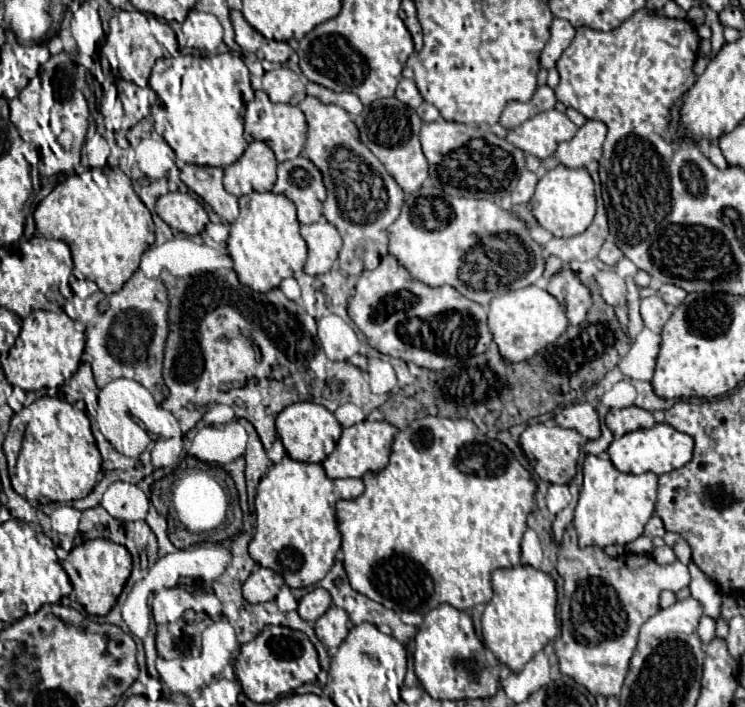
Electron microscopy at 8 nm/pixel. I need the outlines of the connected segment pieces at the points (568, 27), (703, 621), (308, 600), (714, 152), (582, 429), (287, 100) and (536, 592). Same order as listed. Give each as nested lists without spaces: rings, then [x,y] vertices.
[[[554,18],[552,26],[550,26],[550,40],[544,46],[542,54],[540,54],[540,66],[544,66],[546,70],[556,66],[556,60],[560,58],[560,54],[564,52],[564,48],[568,48],[568,44],[574,38],[574,28],[572,24],[568,24],[568,20],[562,18]]]
[[[702,616],[702,618],[700,618],[698,634],[700,634],[700,638],[702,638],[704,644],[708,644],[708,642],[716,636],[716,632],[714,632],[714,620],[712,620],[710,616]]]
[[[314,588],[304,598],[300,598],[298,614],[300,614],[302,620],[314,622],[314,620],[318,620],[330,608],[330,604],[332,604],[332,598],[328,596],[328,590]]]
[[[716,142],[710,144],[710,148],[708,148],[708,158],[710,158],[710,162],[712,162],[714,166],[718,166],[720,170],[724,170],[724,168],[728,166],[726,160],[724,160],[724,156],[722,156],[722,152],[720,152],[720,146],[718,146]]]
[[[588,402],[566,406],[566,408],[558,410],[554,414],[554,420],[556,420],[558,426],[572,428],[572,430],[580,432],[588,440],[600,436],[600,420],[598,420],[598,414],[592,408],[592,404],[588,404]]]
[[[280,66],[276,70],[270,70],[264,74],[264,86],[262,90],[270,96],[272,102],[284,102],[284,104],[298,104],[306,98],[304,82],[296,72],[292,72],[286,66]]]
[[[516,566],[494,570],[492,586],[494,596],[482,614],[484,644],[512,672],[520,672],[526,662],[560,632],[556,618],[554,580],[542,570],[534,570],[532,566]]]

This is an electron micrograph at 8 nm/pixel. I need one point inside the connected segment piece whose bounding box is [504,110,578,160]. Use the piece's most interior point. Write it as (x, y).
(539, 136)

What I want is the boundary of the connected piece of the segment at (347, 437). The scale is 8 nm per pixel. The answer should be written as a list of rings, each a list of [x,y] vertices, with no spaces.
[[[364,420],[350,428],[344,428],[334,452],[322,462],[326,474],[330,478],[362,478],[366,472],[382,470],[388,464],[390,448],[396,432],[398,430],[392,424],[378,420]]]

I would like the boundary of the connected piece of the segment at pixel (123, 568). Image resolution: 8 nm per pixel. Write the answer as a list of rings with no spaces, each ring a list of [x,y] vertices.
[[[84,540],[80,546],[72,548],[68,558],[62,562],[62,568],[70,576],[76,599],[90,616],[106,616],[110,608],[116,604],[130,572],[132,558],[130,552],[110,540]]]

